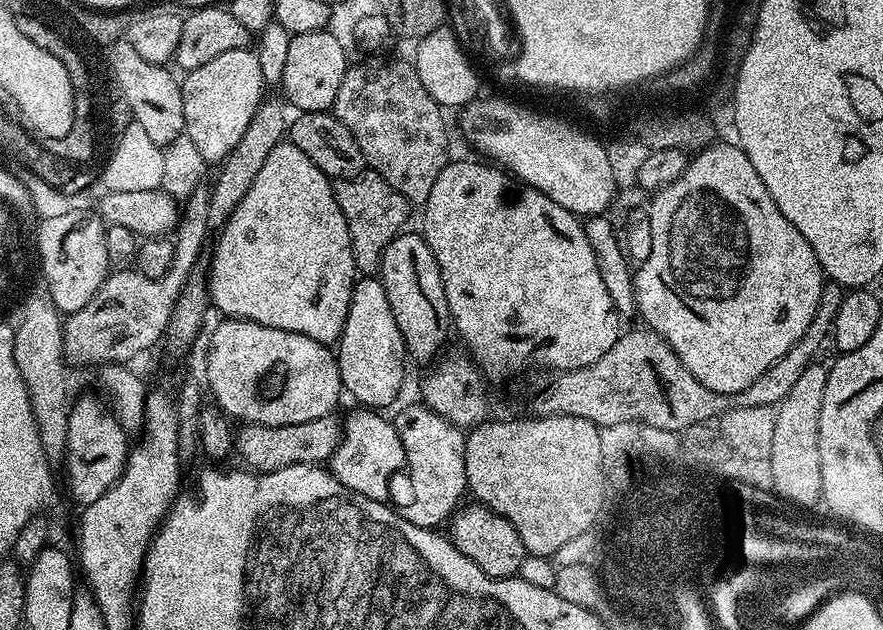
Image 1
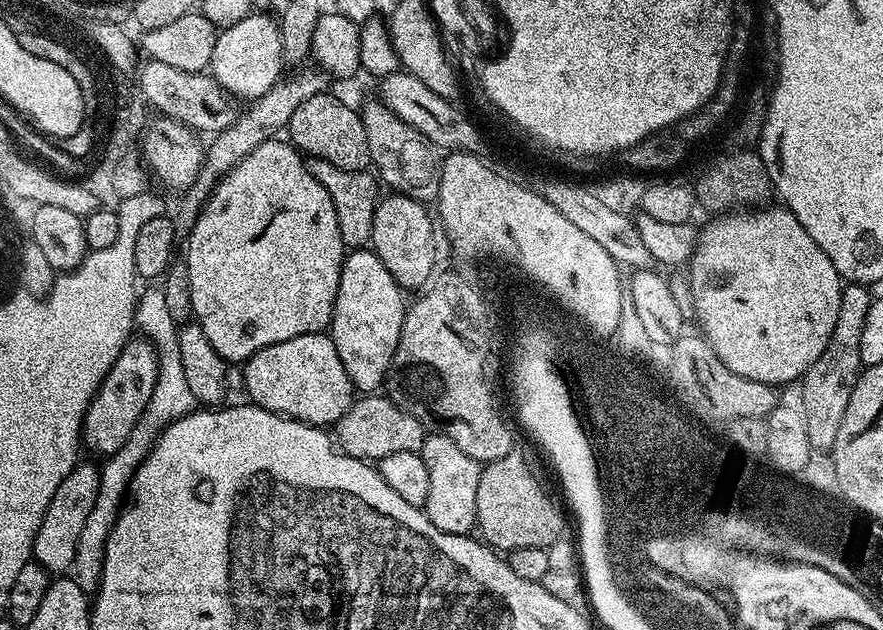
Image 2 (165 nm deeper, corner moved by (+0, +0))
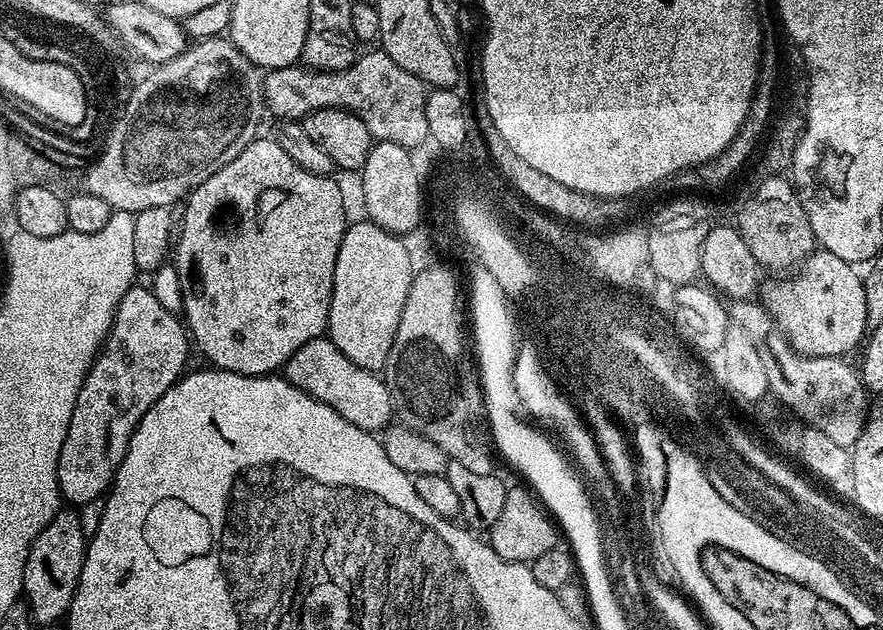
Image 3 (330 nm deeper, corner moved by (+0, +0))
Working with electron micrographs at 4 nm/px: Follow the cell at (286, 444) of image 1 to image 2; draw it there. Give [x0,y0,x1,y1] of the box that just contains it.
[334,394,425,462]

